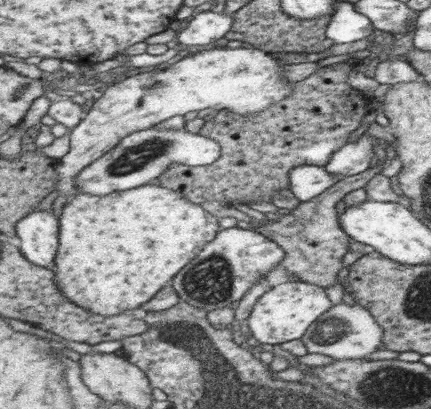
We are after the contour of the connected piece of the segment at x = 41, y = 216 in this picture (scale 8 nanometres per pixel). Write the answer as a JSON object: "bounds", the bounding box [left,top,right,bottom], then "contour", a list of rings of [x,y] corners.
{"bounds":[17,209,62,270],"contour":[[[52,209],[35,210],[17,224],[23,255],[35,265],[55,270],[62,225]]]}

